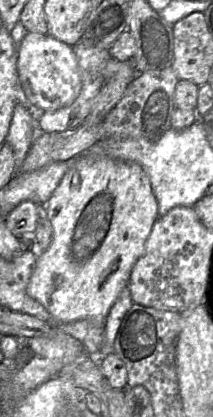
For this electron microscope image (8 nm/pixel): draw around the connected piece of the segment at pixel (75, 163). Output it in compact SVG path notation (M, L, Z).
M80 154L71 159L71 166L46 203L46 209L48 219L52 226L52 240L48 249L37 258L36 266L27 286L27 293L49 311L55 319L55 323L90 320L92 322L103 322L104 325L111 307L119 297L121 291L128 286L132 269L138 259L143 255L146 241L155 222L159 218L158 202L153 193L148 175L139 164L134 162Z

